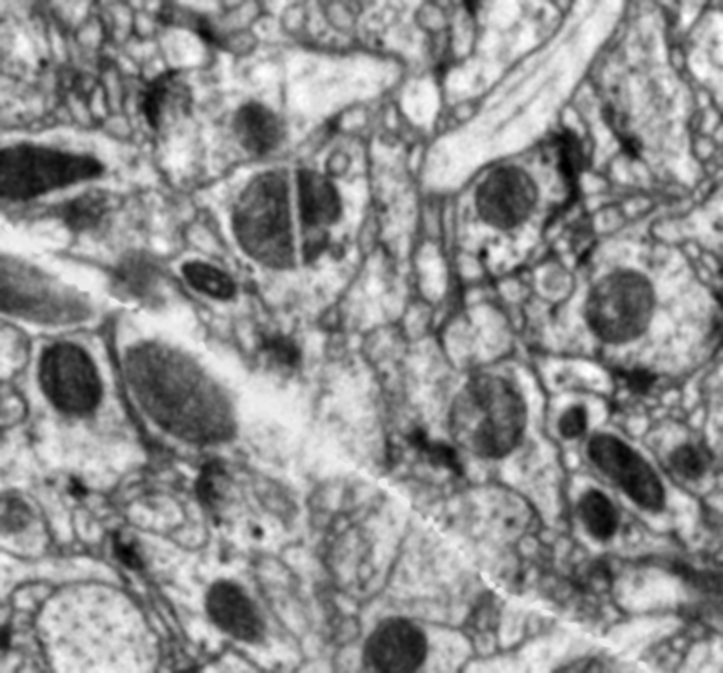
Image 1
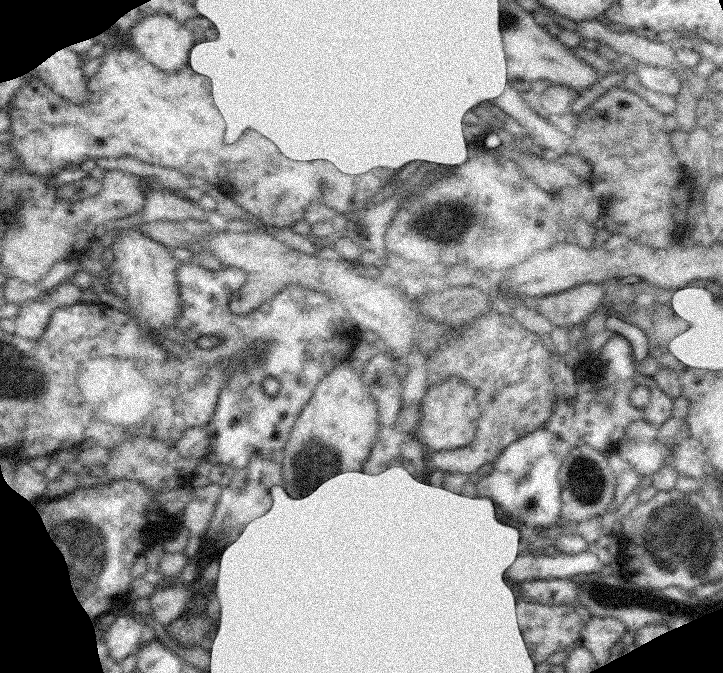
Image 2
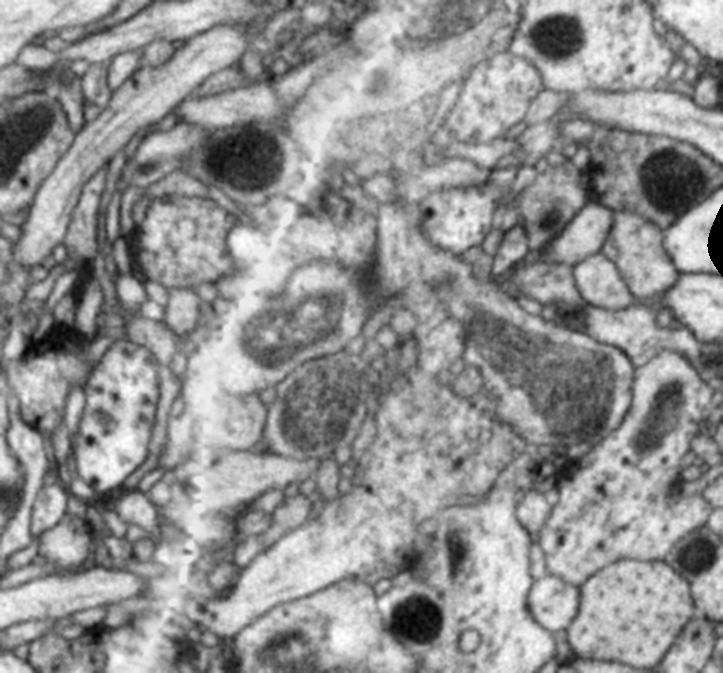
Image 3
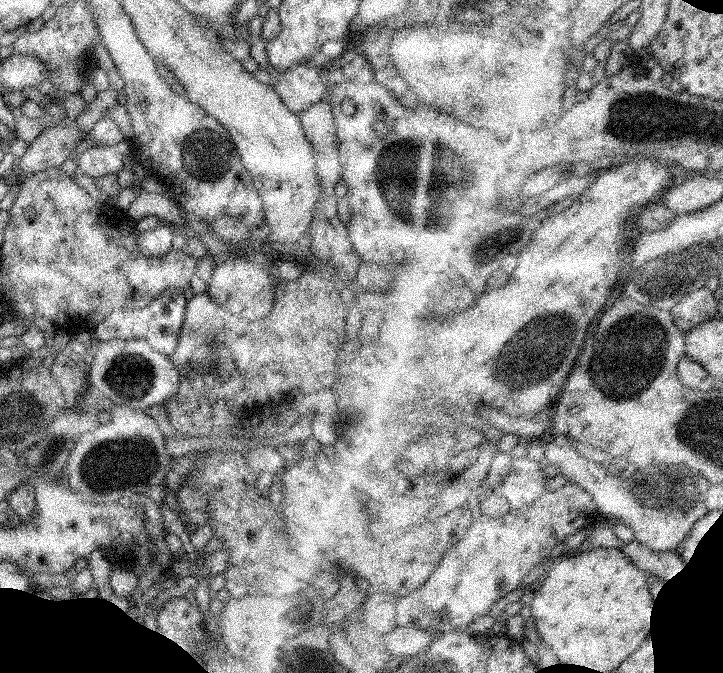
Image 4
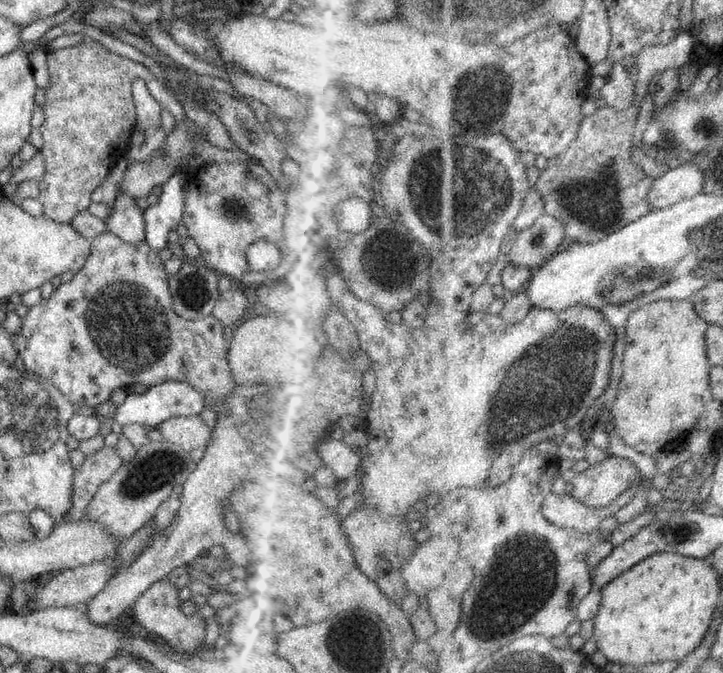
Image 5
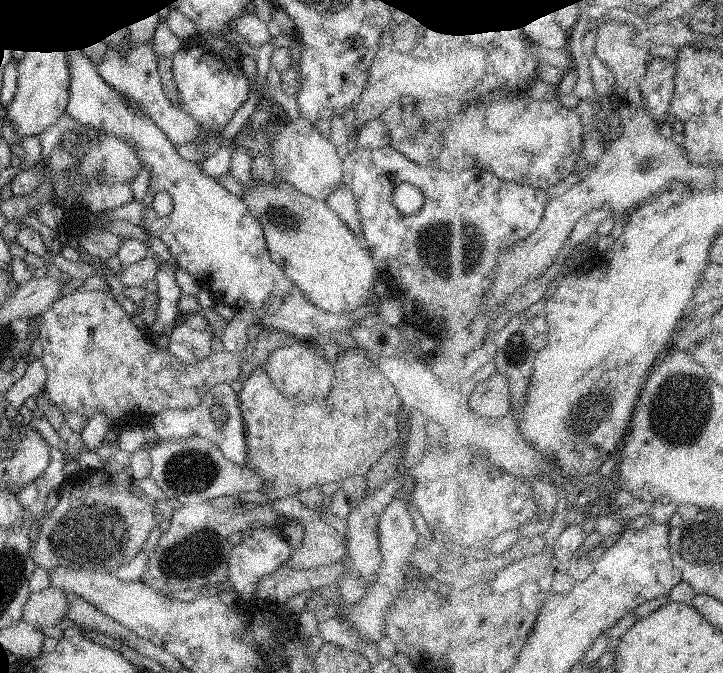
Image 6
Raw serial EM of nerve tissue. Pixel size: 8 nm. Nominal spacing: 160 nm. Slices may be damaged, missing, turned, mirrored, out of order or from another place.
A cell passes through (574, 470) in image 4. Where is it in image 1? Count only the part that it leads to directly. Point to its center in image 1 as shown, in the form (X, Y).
(16, 526)

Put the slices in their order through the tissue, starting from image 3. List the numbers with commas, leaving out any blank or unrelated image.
3, 5, 1, 4, 6, 2

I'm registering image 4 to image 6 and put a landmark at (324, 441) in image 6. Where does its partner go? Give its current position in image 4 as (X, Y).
(267, 358)

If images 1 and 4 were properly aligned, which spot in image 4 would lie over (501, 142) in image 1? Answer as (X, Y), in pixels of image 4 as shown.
(219, 99)

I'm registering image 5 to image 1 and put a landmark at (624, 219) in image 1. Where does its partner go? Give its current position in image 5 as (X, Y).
(115, 239)

